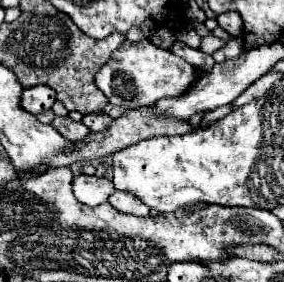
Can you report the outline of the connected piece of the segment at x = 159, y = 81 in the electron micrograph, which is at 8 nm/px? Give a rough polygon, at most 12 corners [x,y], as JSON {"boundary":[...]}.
{"boundary":[[125,40],[97,72],[113,106],[183,94],[193,66],[149,40]]}

